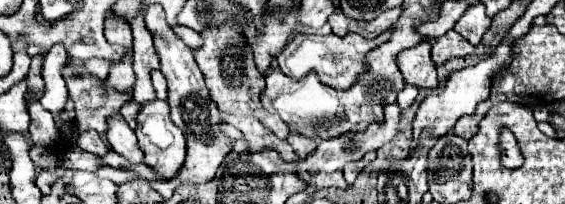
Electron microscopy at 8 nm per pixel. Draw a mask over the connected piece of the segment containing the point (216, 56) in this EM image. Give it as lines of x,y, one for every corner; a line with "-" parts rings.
225,22
219,28
205,30
203,32
203,46
199,50
195,50
195,60
197,60
197,64
205,76
211,100
217,104
217,108
221,112
255,116
257,120
261,120
261,124
265,128
269,128
281,140
285,140
291,134
289,126
277,114
269,114
261,106
259,98
261,98
261,92
265,88
265,78
255,68
253,52
249,48
249,44
245,42
245,36
241,34
241,26
237,26
233,22

